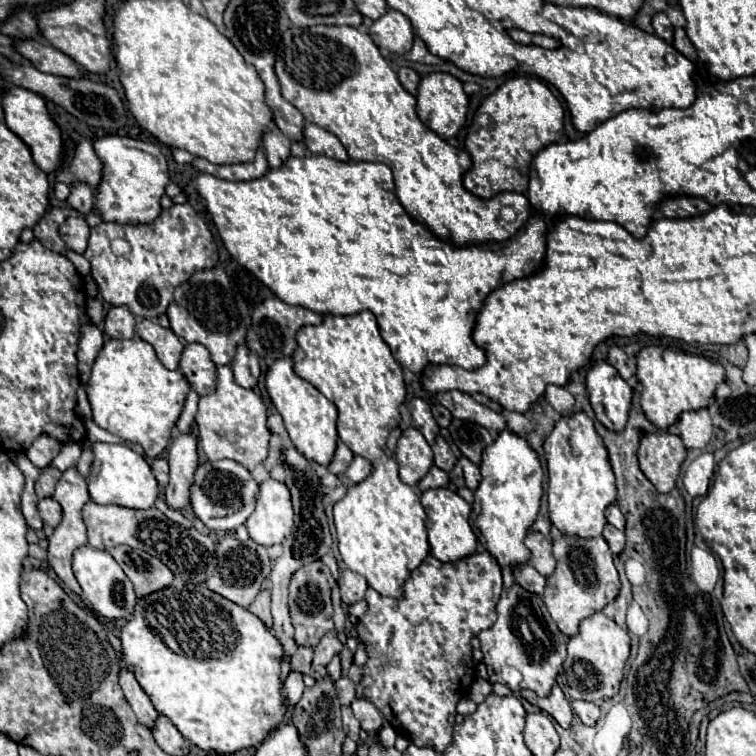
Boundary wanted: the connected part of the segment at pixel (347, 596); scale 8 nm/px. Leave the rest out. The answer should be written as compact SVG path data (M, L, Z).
M343 570L341 572L341 578L339 578L339 588L341 588L341 600L343 604L351 606L359 600L363 600L363 594L367 590L367 580L357 574L357 572L351 572L351 570Z

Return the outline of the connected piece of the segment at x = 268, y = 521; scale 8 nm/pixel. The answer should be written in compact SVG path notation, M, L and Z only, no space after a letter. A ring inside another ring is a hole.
M273 478L265 480L259 486L261 494L257 500L255 512L245 522L251 540L263 546L281 544L291 532L293 508L289 488Z

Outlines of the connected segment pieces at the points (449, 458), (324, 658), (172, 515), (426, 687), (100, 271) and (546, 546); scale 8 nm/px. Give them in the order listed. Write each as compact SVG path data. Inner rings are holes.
M437 436L437 438L435 438L435 444L433 444L431 448L433 448L433 454L435 454L435 466L439 466L441 470L449 472L449 470L455 466L457 458L455 458L455 454L451 452L449 444L445 442L445 438Z
M327 632L319 644L315 646L315 652L313 652L313 664L321 664L321 666L327 666L331 662L331 658L335 654L339 654L343 650L343 644L339 642L339 638L333 634L333 632Z
M157 498L157 502L155 502L155 506L163 512L169 520L173 520L173 522L177 522L177 524L181 524L181 526L185 526L185 528L191 528L191 522L178 510L174 510L167 506L161 498Z
M479 550L457 560L457 568L429 554L405 580L403 598L399 600L385 598L369 588L365 596L369 610L363 614L361 624L357 626L359 640L365 642L369 660L363 666L365 676L357 684L357 696L369 698L383 712L383 718L413 744L445 750L453 740L453 724L457 714L455 706L475 678L471 638L495 622L495 606L501 590L501 566L487 550Z
M175 204L163 210L151 224L121 226L117 222L101 222L91 230L89 246L83 254L91 262L91 274L111 304L129 302L133 316L157 318L165 314L173 300L173 290L191 278L193 272L213 268L217 264L217 248L207 224L199 218L191 204ZM113 238L125 238L131 244L131 252L115 256L111 250ZM115 296L123 296L125 302L117 302Z
M529 532L525 538L525 546L531 552L529 564L535 566L539 574L549 576L555 570L555 558L551 554L551 542L541 532Z

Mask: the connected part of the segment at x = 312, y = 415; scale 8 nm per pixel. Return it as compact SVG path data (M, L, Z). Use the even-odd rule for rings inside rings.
M279 358L271 364L271 368L265 374L265 388L267 394L271 398L271 402L275 404L275 410L281 414L283 424L289 432L291 442L295 444L295 448L309 460L327 466L331 462L331 456L335 454L337 448L337 408L331 400L327 400L313 384L305 382L303 378L299 378L293 370L293 358Z

